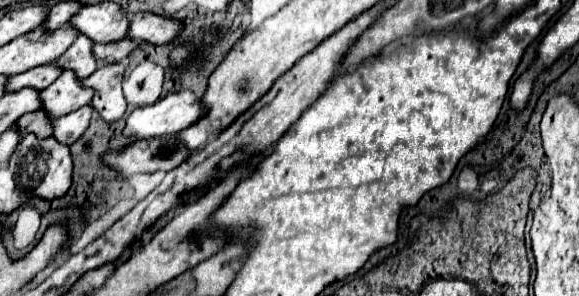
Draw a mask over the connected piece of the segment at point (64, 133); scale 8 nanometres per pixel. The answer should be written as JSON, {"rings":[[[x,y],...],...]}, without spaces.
{"rings":[[[83,106],[77,112],[71,112],[67,116],[55,118],[53,120],[53,138],[57,138],[61,144],[71,146],[87,130],[91,116],[93,116],[93,108]]]}

